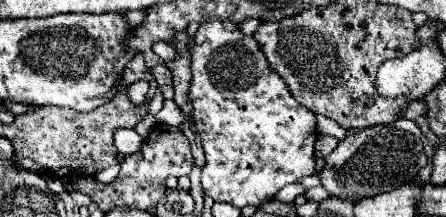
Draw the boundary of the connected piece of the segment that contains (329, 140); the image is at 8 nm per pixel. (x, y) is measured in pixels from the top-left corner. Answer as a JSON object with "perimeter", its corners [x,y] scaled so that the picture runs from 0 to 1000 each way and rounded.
{"perimeter":[[[715,622],[706,659],[709,728],[729,728],[738,714],[758,664],[758,645],[740,622]]]}

